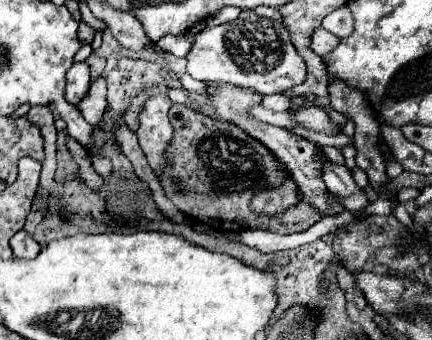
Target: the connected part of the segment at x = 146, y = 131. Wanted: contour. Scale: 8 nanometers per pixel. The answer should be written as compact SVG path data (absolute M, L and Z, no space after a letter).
M165 94L151 96L139 112L139 128L135 132L141 150L157 176L161 174L161 168L165 164L165 152L173 138L173 126L167 116L169 106L171 102Z

